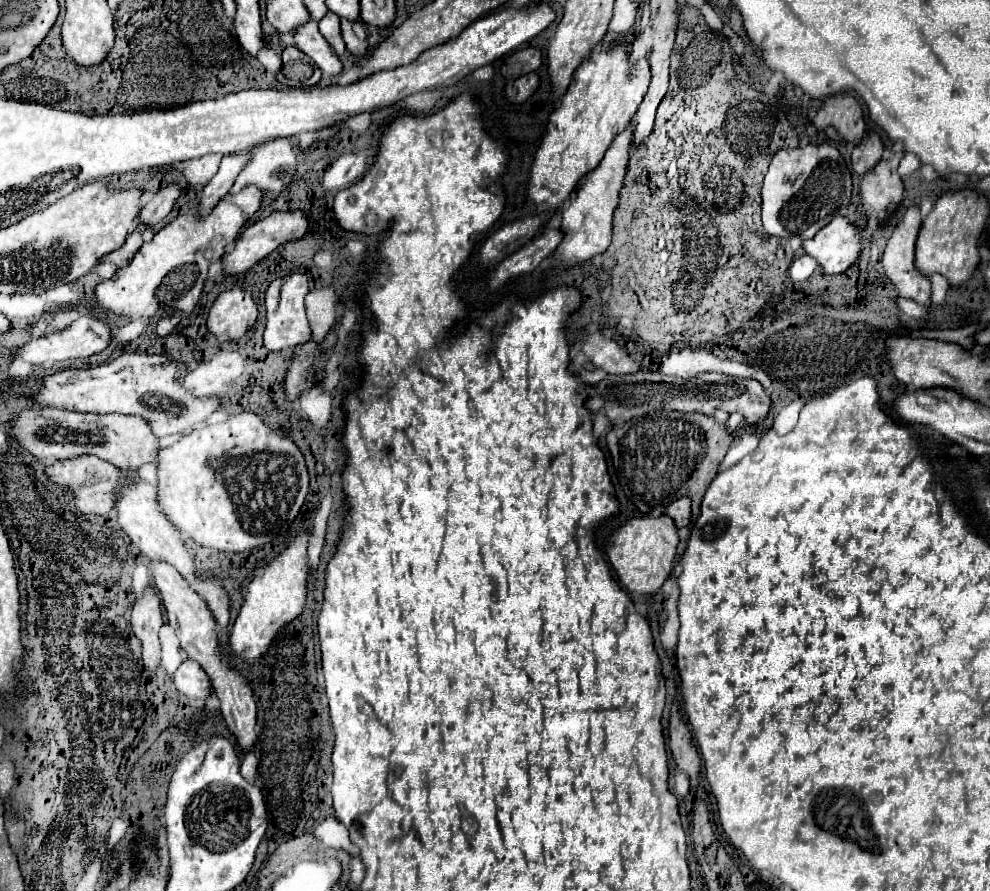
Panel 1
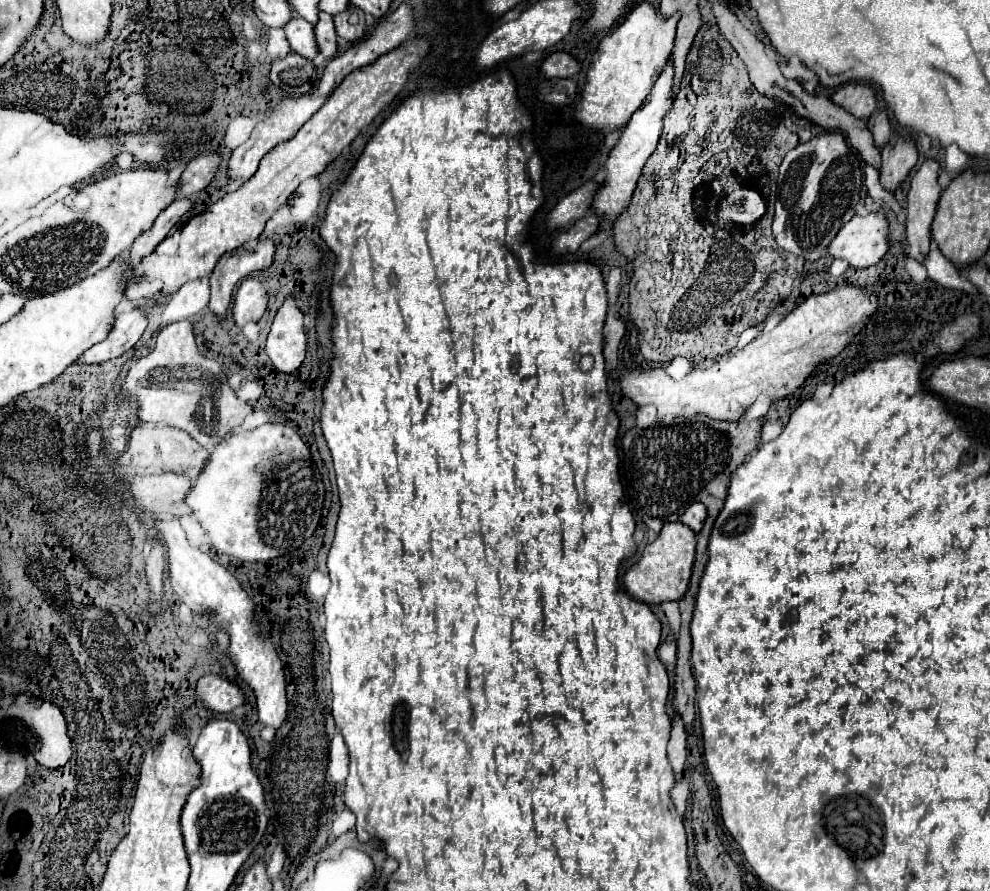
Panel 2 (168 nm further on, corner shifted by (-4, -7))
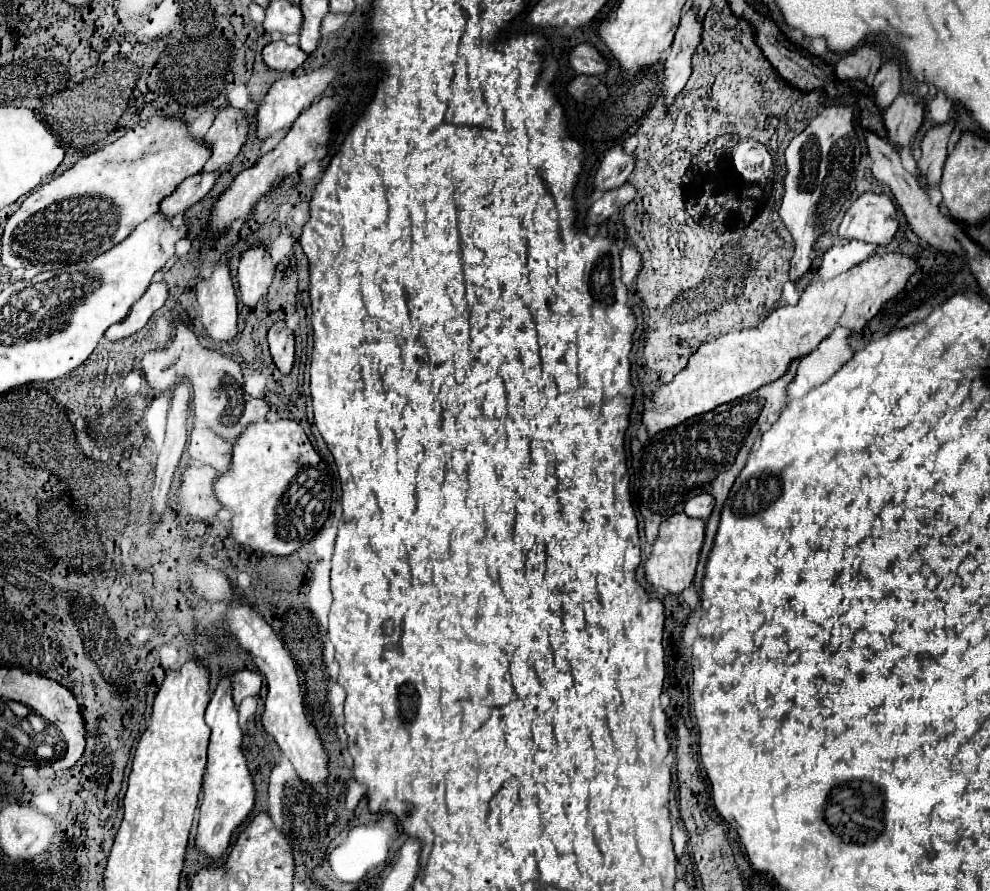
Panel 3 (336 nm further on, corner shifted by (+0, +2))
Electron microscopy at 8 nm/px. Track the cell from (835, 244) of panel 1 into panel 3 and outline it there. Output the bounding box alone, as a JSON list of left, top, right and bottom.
[839,192,899,246]

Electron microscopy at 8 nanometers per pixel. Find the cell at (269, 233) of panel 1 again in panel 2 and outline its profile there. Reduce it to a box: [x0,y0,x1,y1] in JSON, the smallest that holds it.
[209,239,275,315]

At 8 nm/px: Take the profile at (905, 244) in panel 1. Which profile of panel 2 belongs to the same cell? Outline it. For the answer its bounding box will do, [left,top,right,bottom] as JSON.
[905,159,941,263]

